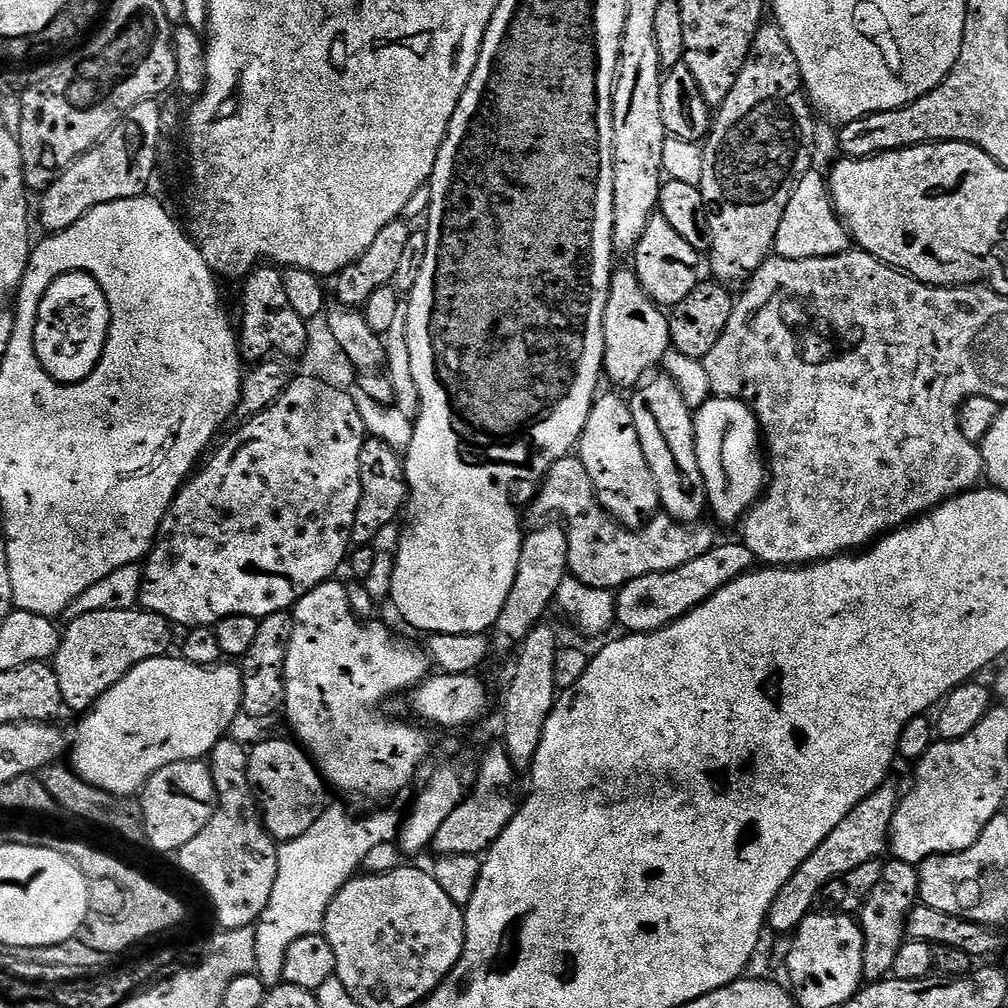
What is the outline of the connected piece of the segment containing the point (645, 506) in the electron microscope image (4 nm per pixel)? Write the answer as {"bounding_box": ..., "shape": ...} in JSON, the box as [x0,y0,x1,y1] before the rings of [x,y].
{"bounding_box":[578,392,661,530],"shape":[[[612,392],[597,395],[580,435],[578,455],[582,466],[586,466],[586,474],[590,474],[598,503],[612,519],[635,530],[644,527],[661,511],[658,486],[654,486],[654,474],[650,474],[650,466],[646,466],[646,454],[642,454],[638,430],[634,430],[632,405],[625,397],[623,400],[615,396],[620,394]]]}

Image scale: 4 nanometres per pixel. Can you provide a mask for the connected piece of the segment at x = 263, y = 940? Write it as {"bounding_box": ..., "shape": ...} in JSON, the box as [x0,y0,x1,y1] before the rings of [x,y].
{"bounding_box":[254,807,401,990],"shape":[[[325,807],[324,813],[318,818],[318,822],[314,822],[314,826],[310,826],[310,830],[306,830],[306,834],[302,834],[293,840],[283,841],[277,847],[278,854],[278,878],[274,878],[274,890],[270,894],[270,902],[266,902],[266,910],[262,910],[260,919],[256,921],[254,927],[256,937],[254,938],[254,954],[256,955],[256,970],[255,975],[259,976],[263,982],[265,989],[271,990],[281,983],[284,978],[284,967],[286,966],[286,950],[290,950],[290,946],[294,946],[294,942],[298,942],[298,938],[306,938],[307,936],[319,936],[324,931],[324,919],[326,918],[326,910],[330,906],[332,899],[338,894],[338,890],[342,890],[342,886],[347,884],[361,871],[366,854],[370,854],[370,850],[374,850],[374,846],[382,846],[382,842],[393,842],[397,839],[400,831],[401,817],[395,816],[392,812],[376,812],[373,816],[364,816],[359,820],[356,816],[351,816],[344,808]]]}

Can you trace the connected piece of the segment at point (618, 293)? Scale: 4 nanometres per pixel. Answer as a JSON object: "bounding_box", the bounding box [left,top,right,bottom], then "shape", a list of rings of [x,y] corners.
{"bounding_box":[603,267,672,390],"shape":[[[617,267],[612,273],[610,290],[608,291],[608,301],[604,311],[604,370],[603,375],[608,376],[617,384],[615,387],[628,388],[632,390],[637,387],[653,371],[652,368],[661,363],[664,355],[672,348],[672,339],[670,338],[670,326],[668,325],[668,316],[665,309],[659,304],[655,304],[642,290],[642,282],[638,282],[635,271],[631,267]]]}

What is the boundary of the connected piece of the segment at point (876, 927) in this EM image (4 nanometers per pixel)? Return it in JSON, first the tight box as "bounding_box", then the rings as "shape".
{"bounding_box":[858,858,920,982],"shape":[[[895,858],[889,861],[884,864],[878,886],[870,890],[870,898],[866,898],[864,907],[858,913],[858,923],[864,931],[864,980],[868,982],[885,979],[891,973],[894,958],[906,939],[908,915],[920,898],[920,874],[917,865]]]}

